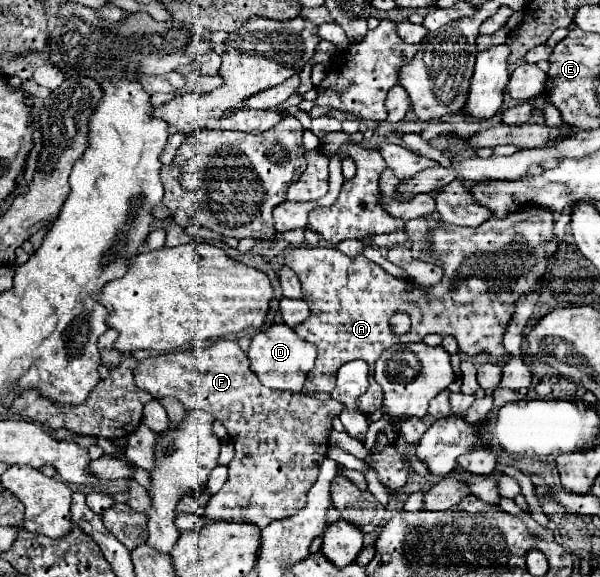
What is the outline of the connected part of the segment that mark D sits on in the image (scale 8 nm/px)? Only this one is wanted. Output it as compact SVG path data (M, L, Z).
M284 323L272 325L262 333L256 333L252 337L250 349L248 349L248 359L252 363L252 371L260 379L262 385L272 387L272 389L288 389L294 393L300 393L306 381L306 375L312 371L314 361L316 361L316 347L312 343L306 343L300 339L294 329L286 327Z

